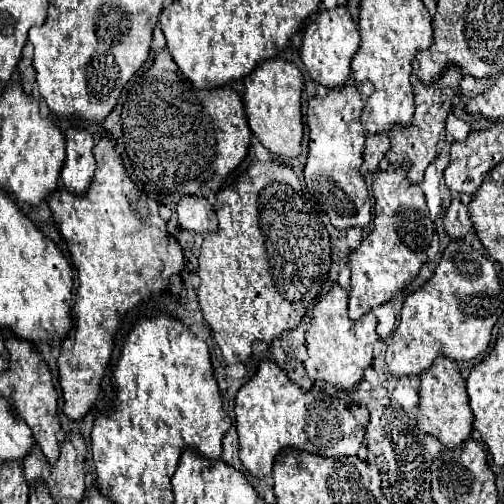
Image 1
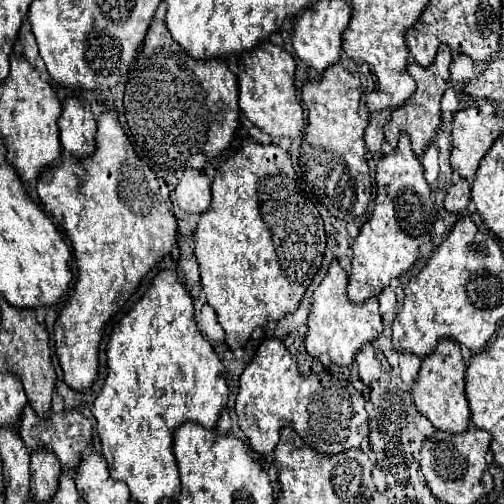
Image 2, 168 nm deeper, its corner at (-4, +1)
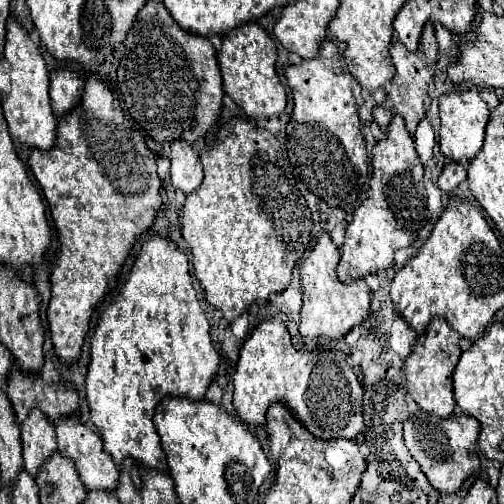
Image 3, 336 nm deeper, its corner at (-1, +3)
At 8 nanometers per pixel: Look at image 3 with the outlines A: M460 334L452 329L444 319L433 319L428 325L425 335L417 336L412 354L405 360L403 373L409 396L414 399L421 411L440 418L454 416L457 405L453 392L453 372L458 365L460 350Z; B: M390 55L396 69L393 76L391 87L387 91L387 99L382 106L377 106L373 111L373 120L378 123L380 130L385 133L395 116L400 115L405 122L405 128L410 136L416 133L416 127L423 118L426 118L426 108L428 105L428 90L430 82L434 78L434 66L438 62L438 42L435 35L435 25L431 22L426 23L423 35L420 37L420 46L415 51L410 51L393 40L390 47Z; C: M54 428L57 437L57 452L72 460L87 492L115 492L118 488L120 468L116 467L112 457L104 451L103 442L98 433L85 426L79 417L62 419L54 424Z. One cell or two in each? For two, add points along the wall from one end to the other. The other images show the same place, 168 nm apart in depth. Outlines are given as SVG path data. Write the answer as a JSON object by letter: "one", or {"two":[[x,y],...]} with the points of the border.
{"A":"one","B":"one","C":"one"}

